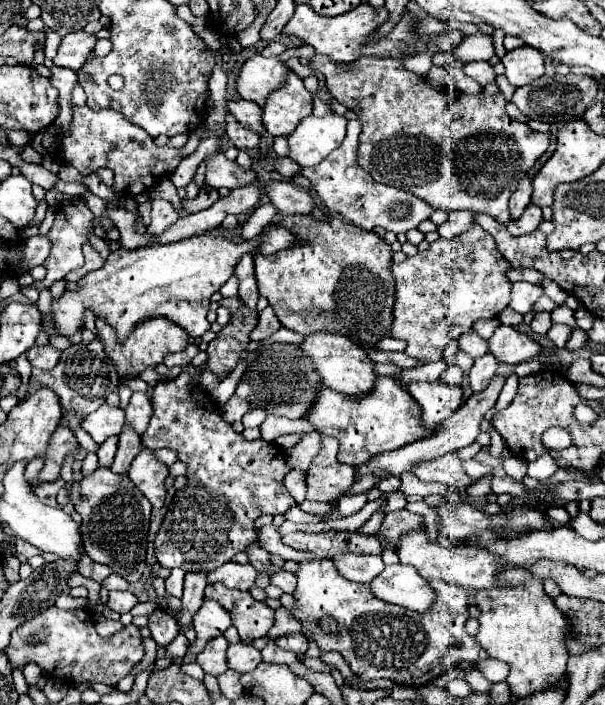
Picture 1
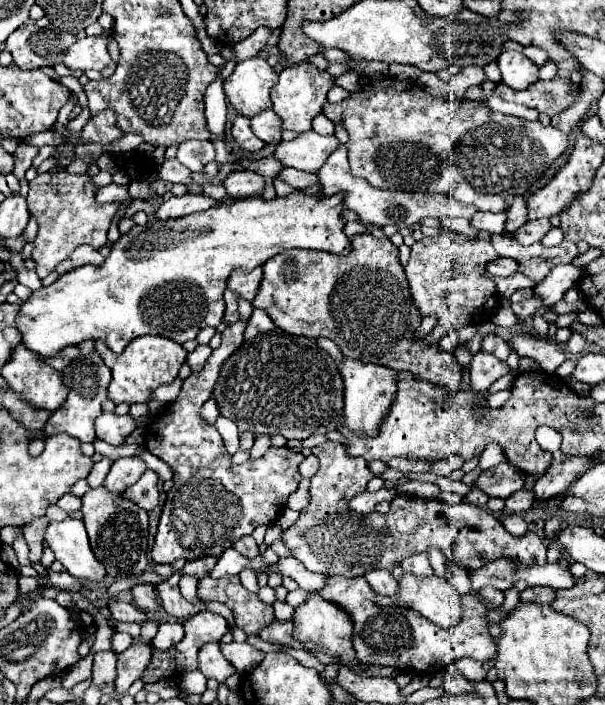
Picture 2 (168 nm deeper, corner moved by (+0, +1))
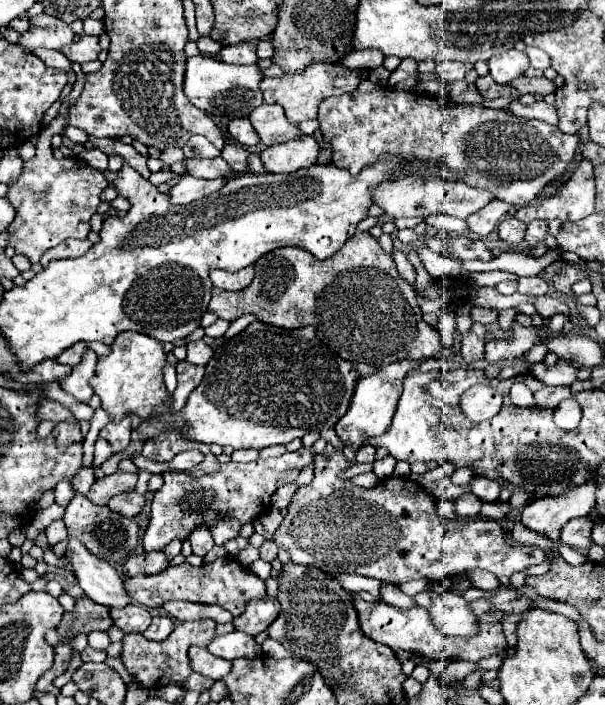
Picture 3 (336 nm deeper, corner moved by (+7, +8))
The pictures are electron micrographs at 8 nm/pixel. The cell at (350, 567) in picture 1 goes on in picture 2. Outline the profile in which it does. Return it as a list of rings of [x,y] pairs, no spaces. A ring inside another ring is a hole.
[[[383,568],[369,570],[363,576],[377,594],[393,594],[395,592],[395,578],[391,576],[389,570],[383,570]]]

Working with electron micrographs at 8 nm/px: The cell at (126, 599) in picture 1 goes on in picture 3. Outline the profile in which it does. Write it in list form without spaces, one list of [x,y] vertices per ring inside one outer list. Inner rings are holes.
[[[136,603],[122,609],[112,609],[110,617],[112,617],[112,623],[120,627],[124,633],[142,633],[144,629],[148,629],[150,619],[152,619],[148,609]]]

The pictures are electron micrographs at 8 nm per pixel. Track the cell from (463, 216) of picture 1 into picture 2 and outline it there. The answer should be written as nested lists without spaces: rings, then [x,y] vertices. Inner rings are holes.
[[[475,212],[471,218],[471,226],[477,230],[487,230],[489,234],[493,232],[503,232],[505,226],[505,214],[491,214],[491,212]]]

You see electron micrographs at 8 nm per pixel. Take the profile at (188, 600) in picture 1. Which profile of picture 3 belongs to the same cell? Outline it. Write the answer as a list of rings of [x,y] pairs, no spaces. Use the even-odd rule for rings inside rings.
[[[198,525],[198,527],[190,533],[188,541],[192,543],[194,553],[196,553],[196,555],[200,555],[200,557],[204,557],[204,555],[212,549],[212,545],[214,545],[212,535],[210,535],[210,529],[208,529],[206,525]]]

